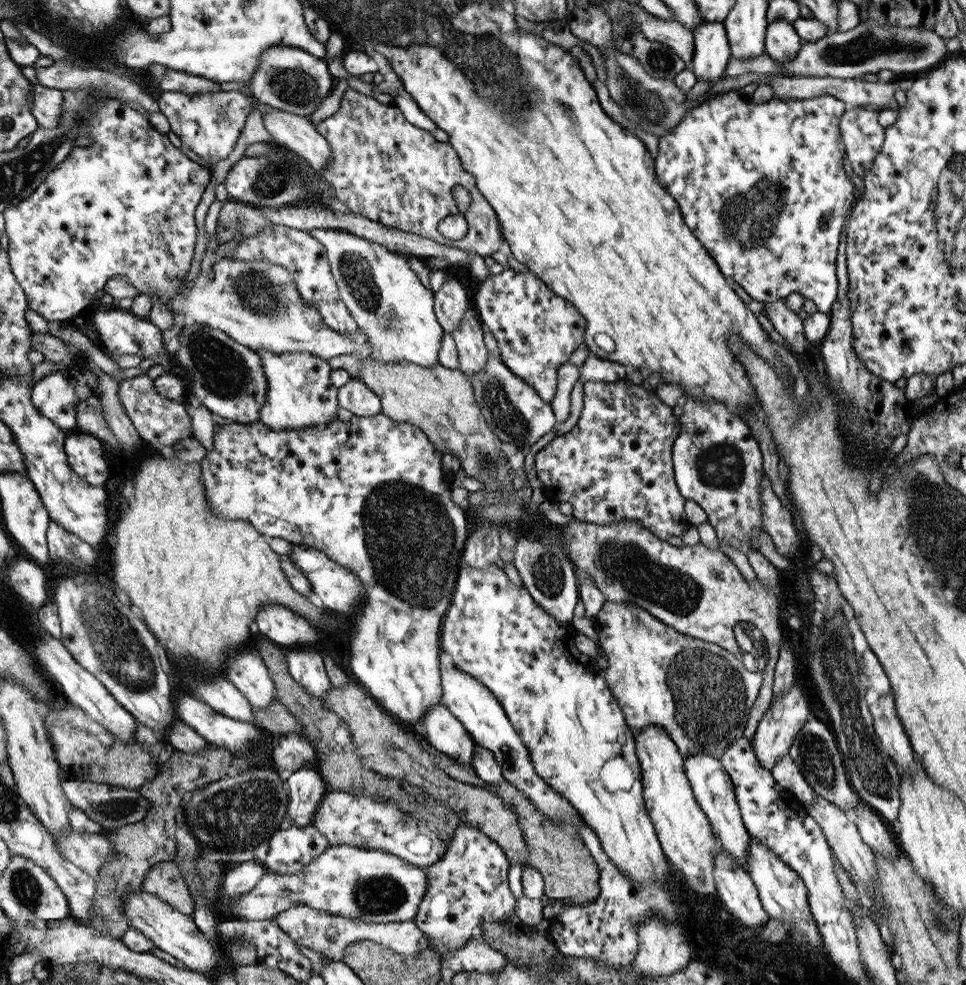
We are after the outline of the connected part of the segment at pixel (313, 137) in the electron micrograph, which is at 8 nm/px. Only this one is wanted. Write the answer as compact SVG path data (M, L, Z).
M273 108L270 114L265 114L263 123L274 142L294 151L300 158L306 159L317 173L329 164L332 154L330 144L316 130L309 117Z

